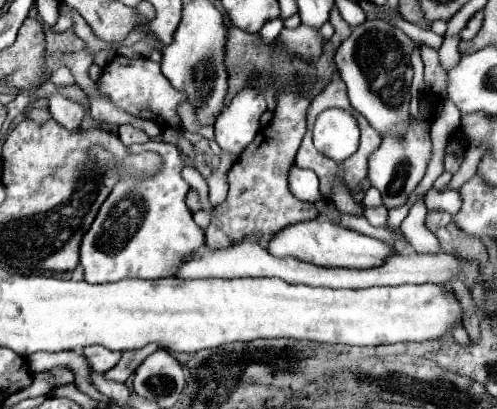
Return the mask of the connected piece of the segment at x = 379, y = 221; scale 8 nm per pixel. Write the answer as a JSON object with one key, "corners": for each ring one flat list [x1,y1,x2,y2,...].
{"corners":[[366,207,366,209,364,209,364,217,366,217,368,223,374,225,374,227,386,227,388,209,386,209,386,207]]}

